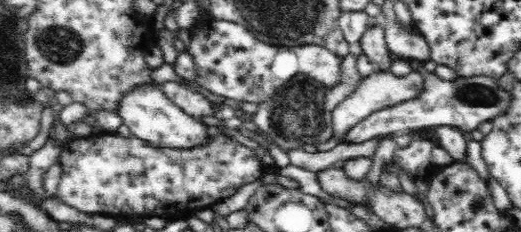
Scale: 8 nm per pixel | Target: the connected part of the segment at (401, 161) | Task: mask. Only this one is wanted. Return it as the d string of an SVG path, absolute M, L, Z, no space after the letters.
M414 137L410 145L405 148L398 148L393 155L393 159L397 161L397 165L401 165L406 170L410 170L414 174L414 179L428 170L430 160L432 159L432 149L435 142L432 140Z

